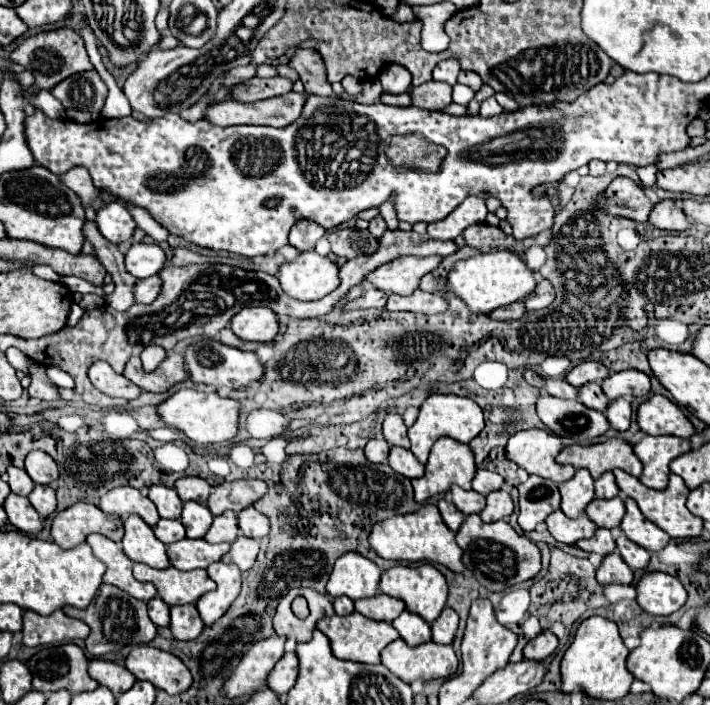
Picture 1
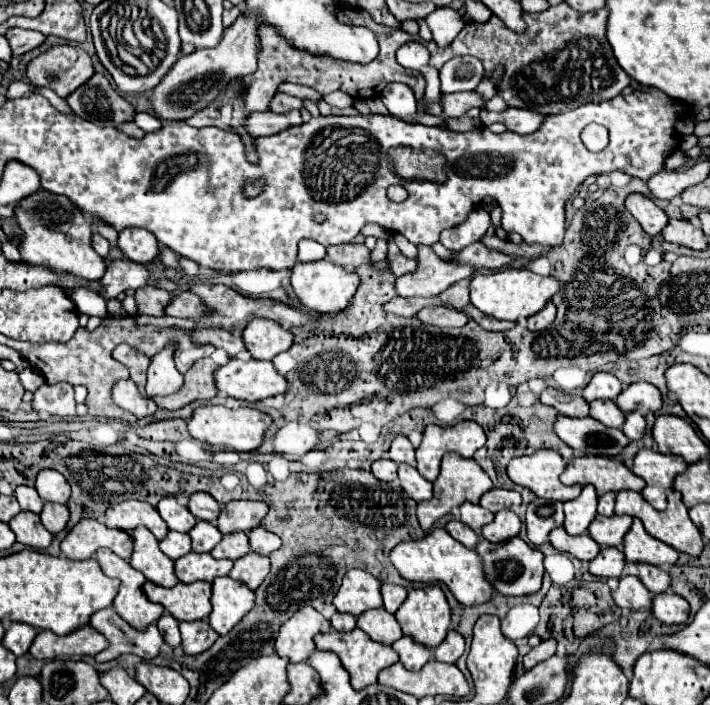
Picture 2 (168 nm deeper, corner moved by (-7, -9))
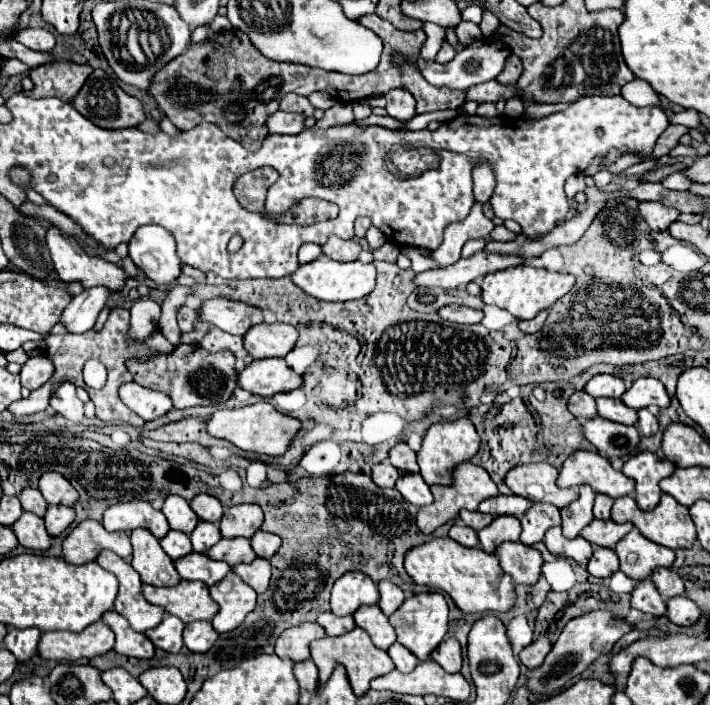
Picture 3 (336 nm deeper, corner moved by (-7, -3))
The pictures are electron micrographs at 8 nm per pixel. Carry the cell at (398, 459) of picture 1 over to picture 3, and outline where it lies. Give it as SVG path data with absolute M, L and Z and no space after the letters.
M401 473L395 487L405 497L405 501L409 501L415 507L425 507L433 503L431 489L419 473Z

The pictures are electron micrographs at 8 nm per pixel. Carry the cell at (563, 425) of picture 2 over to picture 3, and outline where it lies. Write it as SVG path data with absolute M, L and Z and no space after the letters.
M603 417L589 419L583 431L585 431L585 437L597 447L597 451L607 459L635 455L637 445L641 441L637 427L613 423Z

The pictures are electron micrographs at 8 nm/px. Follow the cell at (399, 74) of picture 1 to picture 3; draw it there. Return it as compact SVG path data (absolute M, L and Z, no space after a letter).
M393 89L385 95L387 99L387 113L393 119L399 121L409 121L411 117L415 117L415 99L411 93L407 93L405 89Z

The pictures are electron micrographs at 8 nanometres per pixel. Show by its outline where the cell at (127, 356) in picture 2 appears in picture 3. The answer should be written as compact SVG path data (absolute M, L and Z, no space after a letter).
M179 345L171 355L153 357L147 363L129 361L129 371L139 385L167 393L173 399L175 409L187 409L195 405L223 405L237 389L235 357L227 349L209 353L201 345Z

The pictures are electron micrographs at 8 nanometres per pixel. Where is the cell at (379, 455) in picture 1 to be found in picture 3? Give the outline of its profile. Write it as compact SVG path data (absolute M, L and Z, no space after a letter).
M383 461L383 463L377 463L373 467L373 473L371 473L373 481L379 485L379 487L395 487L395 481L399 479L399 473L397 469L393 469L389 465L389 461Z

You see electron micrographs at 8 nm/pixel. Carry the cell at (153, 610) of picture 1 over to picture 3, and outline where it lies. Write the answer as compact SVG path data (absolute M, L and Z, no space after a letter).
M165 615L163 621L151 631L147 631L145 635L153 641L155 647L167 653L179 653L183 647L183 627L185 623L181 623L177 617Z

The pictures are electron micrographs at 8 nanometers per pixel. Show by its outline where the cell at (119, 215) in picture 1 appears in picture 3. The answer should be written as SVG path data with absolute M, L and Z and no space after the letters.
M143 225L129 241L129 257L157 285L169 285L181 275L175 239L165 227Z

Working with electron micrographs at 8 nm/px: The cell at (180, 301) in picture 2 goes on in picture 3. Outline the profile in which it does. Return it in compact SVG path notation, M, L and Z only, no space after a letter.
M227 299L203 301L201 317L227 333L241 337L249 331L249 327L263 323L263 313L259 307Z

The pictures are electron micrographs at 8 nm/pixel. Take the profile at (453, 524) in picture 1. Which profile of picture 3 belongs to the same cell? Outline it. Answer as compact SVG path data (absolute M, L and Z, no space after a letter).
M455 523L455 525L451 527L449 537L451 537L453 541L465 545L465 547L477 547L477 545L479 545L477 533L473 533L473 529L469 529L469 527L465 527L465 525L459 525L459 523Z

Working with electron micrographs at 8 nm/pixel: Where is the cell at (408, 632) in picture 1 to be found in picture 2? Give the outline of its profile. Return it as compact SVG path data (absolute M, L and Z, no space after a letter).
M403 635L401 639L397 639L397 641L393 643L393 649L397 649L401 663L403 663L407 669L411 669L411 671L421 669L421 665L423 665L425 661L429 661L431 655L433 655L433 649L431 649L431 647L421 645L419 641L415 641L415 639L409 637L409 635Z

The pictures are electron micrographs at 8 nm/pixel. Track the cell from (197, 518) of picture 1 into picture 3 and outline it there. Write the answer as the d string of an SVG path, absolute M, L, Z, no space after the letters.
M199 521L197 527L191 533L191 543L193 543L193 551L197 553L207 553L209 547L213 547L217 541L221 539L217 525L213 523L203 523Z

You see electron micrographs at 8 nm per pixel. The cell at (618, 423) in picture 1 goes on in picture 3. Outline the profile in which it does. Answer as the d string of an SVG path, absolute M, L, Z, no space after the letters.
M641 409L639 411L639 429L645 437L651 437L659 431L659 421L655 415L649 413L649 409Z

